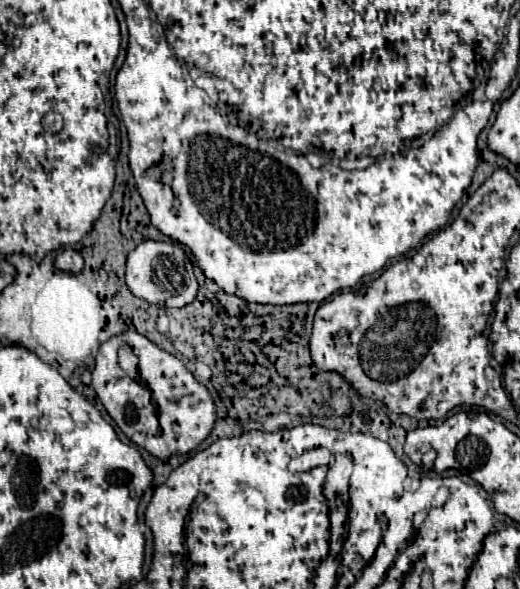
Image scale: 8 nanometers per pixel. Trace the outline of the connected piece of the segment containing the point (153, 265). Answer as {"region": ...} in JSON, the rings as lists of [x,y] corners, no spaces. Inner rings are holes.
{"region":[[[146,240],[138,244],[128,254],[126,284],[134,296],[166,308],[184,308],[186,304],[194,302],[198,294],[198,282],[192,272],[192,262],[188,260],[186,252],[180,248],[180,244],[172,244],[172,242]]]}

